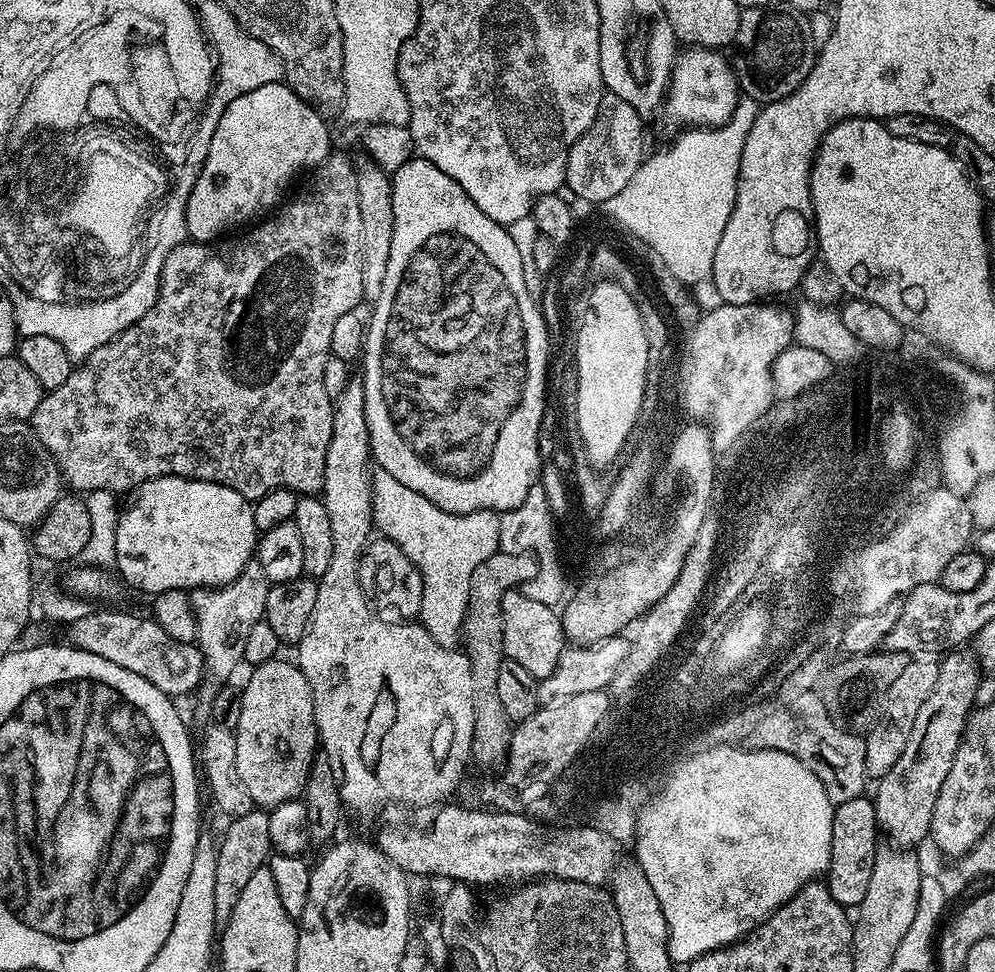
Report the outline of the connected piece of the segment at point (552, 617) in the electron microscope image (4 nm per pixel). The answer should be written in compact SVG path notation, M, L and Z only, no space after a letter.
M518 590L507 592L502 598L502 646L507 659L520 663L537 682L545 680L554 674L566 647L561 613Z

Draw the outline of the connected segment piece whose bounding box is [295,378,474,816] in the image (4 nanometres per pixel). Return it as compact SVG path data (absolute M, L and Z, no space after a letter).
M360 378L349 379L346 390L342 390L342 394L334 402L332 441L326 450L326 474L324 475L322 499L326 510L330 514L330 530L334 530L334 554L330 558L330 566L326 566L326 574L318 577L316 585L318 598L314 598L314 614L308 624L308 629L304 632L304 637L298 641L298 647L295 649L295 651L297 650L295 659L298 661L298 667L302 670L306 682L310 682L310 694L314 702L318 740L323 751L328 753L328 759L338 769L340 796L344 799L345 809L349 813L353 812L356 816L372 816L379 808L384 808L387 804L413 804L414 807L420 808L423 804L430 803L435 796L450 795L455 790L456 783L463 778L464 767L470 764L472 739L474 738L474 702L472 701L472 683L470 682L470 658L456 648L441 646L419 623L389 622L387 619L381 618L370 607L369 601L366 599L366 593L360 587L360 557L374 532L370 449L368 446L368 427L364 417L364 382Z

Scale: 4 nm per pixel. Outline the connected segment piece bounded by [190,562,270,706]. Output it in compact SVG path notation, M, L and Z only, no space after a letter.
M250 562L242 570L234 582L222 585L221 588L193 588L192 609L196 615L196 639L200 652L204 655L204 671L207 679L198 689L199 703L211 705L217 686L223 685L232 676L236 667L241 667L246 650L246 634L264 618L266 594L270 585L266 574L262 574L262 566Z

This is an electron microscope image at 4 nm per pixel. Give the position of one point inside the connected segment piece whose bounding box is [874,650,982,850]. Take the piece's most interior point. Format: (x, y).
(904, 800)

